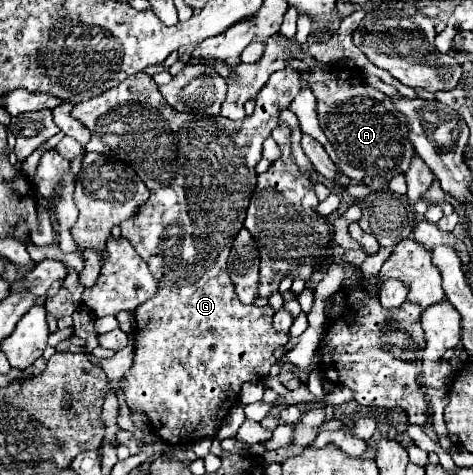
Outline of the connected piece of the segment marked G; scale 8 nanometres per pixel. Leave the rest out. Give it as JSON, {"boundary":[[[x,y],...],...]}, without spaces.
{"boundary":[[[281,69],[275,71],[269,81],[263,85],[263,89],[257,93],[255,97],[255,113],[251,117],[245,117],[243,121],[229,121],[221,115],[189,115],[189,113],[179,113],[173,111],[173,107],[169,107],[165,103],[165,99],[161,99],[161,93],[157,89],[157,83],[151,79],[151,75],[147,73],[137,73],[127,77],[121,85],[101,93],[95,99],[89,99],[85,103],[79,103],[73,107],[73,117],[79,119],[89,131],[91,131],[91,151],[101,153],[101,155],[113,155],[119,161],[127,163],[129,167],[133,167],[133,171],[141,177],[141,181],[147,185],[147,189],[151,191],[149,201],[137,211],[137,215],[125,223],[121,223],[121,235],[133,245],[133,249],[149,263],[149,269],[153,271],[153,275],[159,281],[159,289],[157,295],[149,301],[145,301],[143,305],[139,305],[135,309],[135,321],[137,321],[137,329],[135,329],[135,361],[133,367],[125,373],[125,381],[123,381],[123,391],[125,391],[125,399],[127,405],[133,413],[143,413],[149,419],[149,425],[153,429],[155,435],[159,435],[163,441],[179,445],[179,443],[187,443],[187,441],[197,441],[201,437],[215,437],[223,417],[229,413],[229,409],[233,405],[237,405],[239,399],[239,389],[245,381],[263,381],[269,375],[271,365],[277,361],[273,357],[273,351],[281,345],[285,345],[289,341],[289,335],[281,335],[277,331],[273,331],[271,321],[273,321],[273,309],[269,305],[265,307],[257,307],[257,305],[243,305],[235,293],[235,285],[231,283],[231,277],[227,273],[227,257],[231,251],[231,245],[235,241],[235,235],[243,229],[243,221],[245,221],[245,211],[249,207],[249,199],[251,193],[257,185],[257,173],[255,173],[255,165],[261,159],[261,145],[263,141],[271,135],[271,131],[279,125],[279,109],[285,109],[291,99],[299,93],[301,89],[301,77],[297,71],[293,69]]]}

